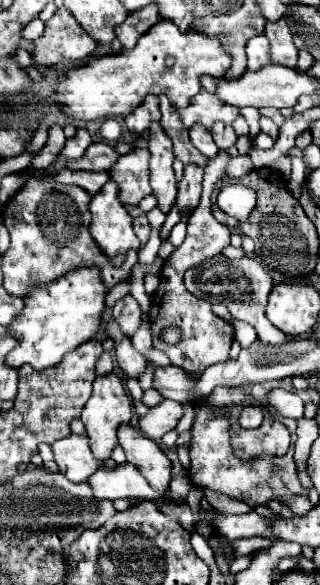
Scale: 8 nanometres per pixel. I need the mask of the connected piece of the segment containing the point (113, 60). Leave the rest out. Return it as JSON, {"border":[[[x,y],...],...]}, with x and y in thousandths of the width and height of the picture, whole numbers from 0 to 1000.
{"border":[[[497,34],[466,48],[466,58],[447,58],[428,68],[422,82],[391,82],[372,92],[297,99],[216,120],[166,161],[166,171],[197,178],[197,191],[234,205],[397,198],[459,161],[516,161],[553,185],[566,185],[591,181],[603,161],[628,154],[622,133],[634,126],[684,133],[722,116],[722,106],[728,99],[703,89],[684,65],[653,65],[653,58],[628,58],[616,51],[566,55],[541,38]]]}

